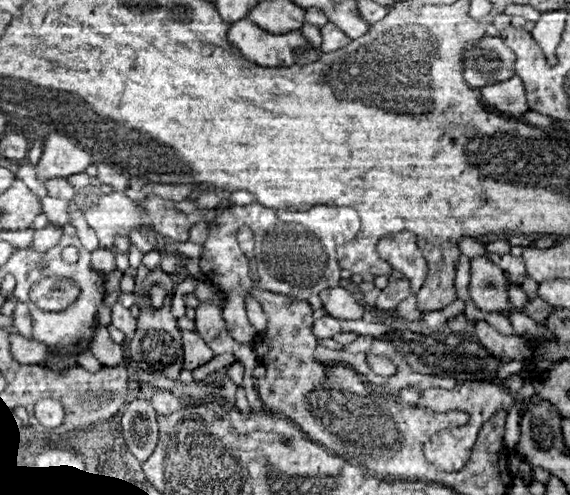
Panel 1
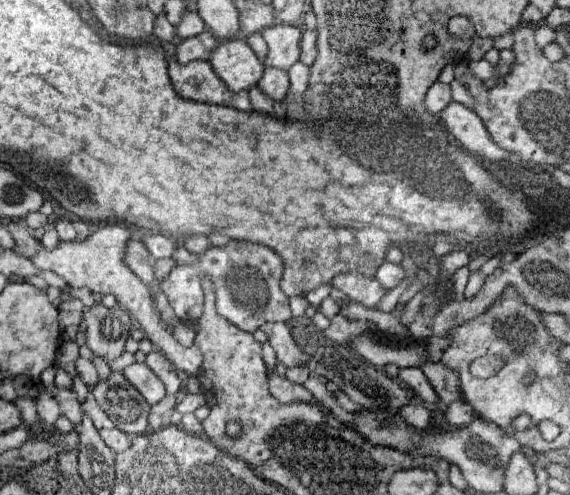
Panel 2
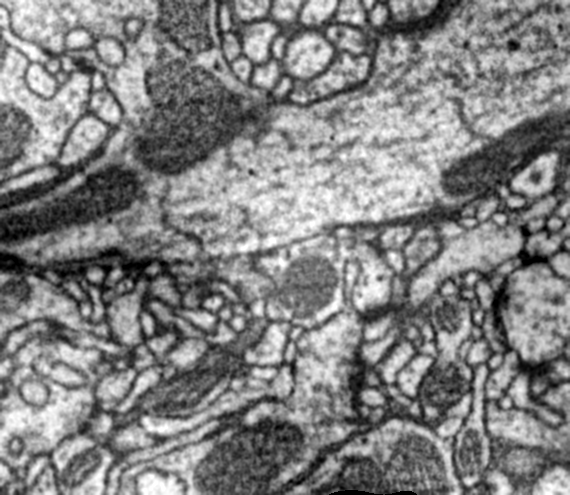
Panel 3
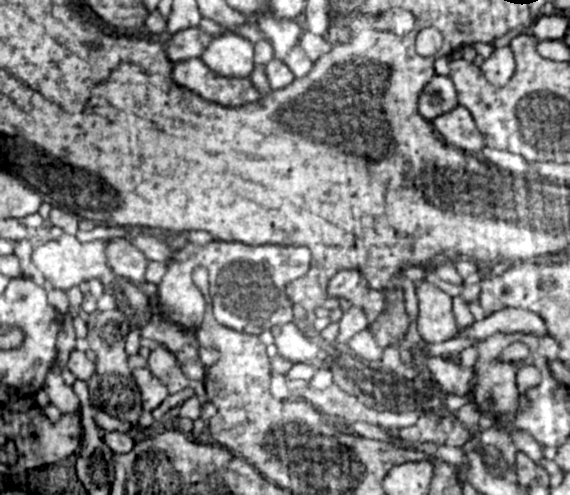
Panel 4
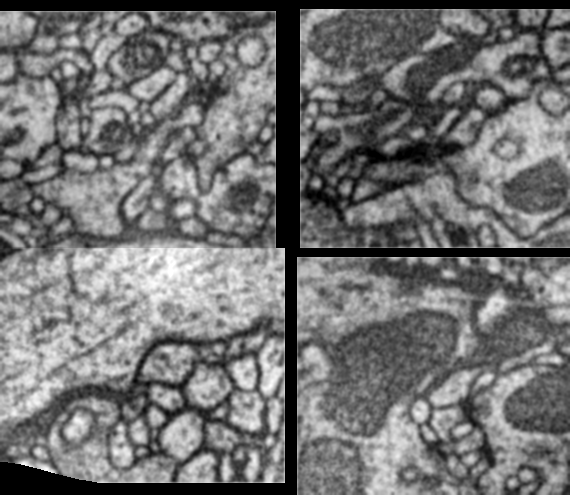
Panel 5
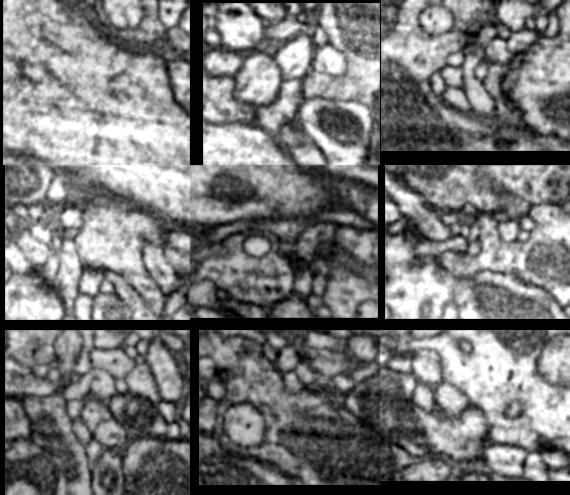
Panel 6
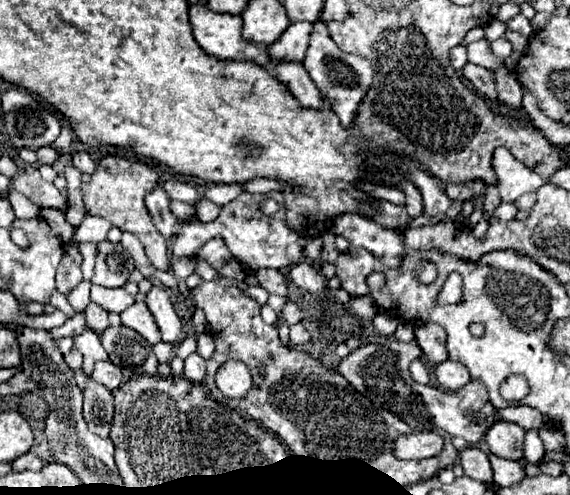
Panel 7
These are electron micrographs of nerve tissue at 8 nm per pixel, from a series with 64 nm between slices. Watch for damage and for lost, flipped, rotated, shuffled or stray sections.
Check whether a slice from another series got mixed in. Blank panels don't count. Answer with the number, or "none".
none

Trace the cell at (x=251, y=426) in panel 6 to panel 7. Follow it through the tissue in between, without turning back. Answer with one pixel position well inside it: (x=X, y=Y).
(x=233, y=379)

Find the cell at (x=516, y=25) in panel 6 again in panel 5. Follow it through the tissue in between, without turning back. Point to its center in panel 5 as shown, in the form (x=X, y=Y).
(x=534, y=415)

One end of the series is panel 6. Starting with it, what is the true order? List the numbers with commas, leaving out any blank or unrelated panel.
6, 7, 5, 2, 3, 4, 1

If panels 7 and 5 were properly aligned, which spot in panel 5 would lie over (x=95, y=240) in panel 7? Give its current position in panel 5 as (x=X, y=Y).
(x=86, y=153)

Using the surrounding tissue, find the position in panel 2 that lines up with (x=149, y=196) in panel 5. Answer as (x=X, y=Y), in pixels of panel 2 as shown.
(x=157, y=271)

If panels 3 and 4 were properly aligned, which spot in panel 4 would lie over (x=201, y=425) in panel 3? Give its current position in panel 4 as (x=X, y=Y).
(x=364, y=421)

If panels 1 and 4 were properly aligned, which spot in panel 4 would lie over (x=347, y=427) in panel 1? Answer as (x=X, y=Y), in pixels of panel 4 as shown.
(x=304, y=463)

